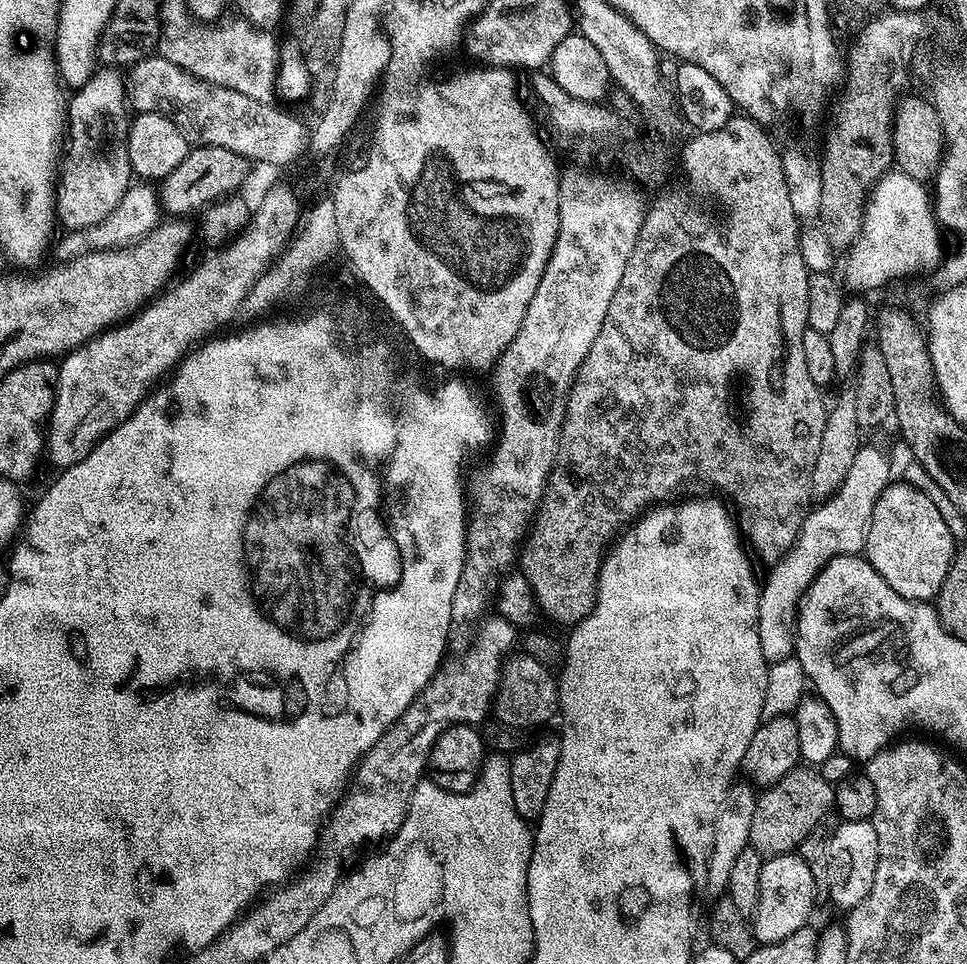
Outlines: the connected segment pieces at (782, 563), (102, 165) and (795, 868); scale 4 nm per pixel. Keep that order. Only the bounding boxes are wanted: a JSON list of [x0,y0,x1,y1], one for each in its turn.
[[758,446,893,665],[56,66,134,232],[750,854,818,944]]

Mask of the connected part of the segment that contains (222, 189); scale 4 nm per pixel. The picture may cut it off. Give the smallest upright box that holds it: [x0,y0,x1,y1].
[158,146,250,218]

